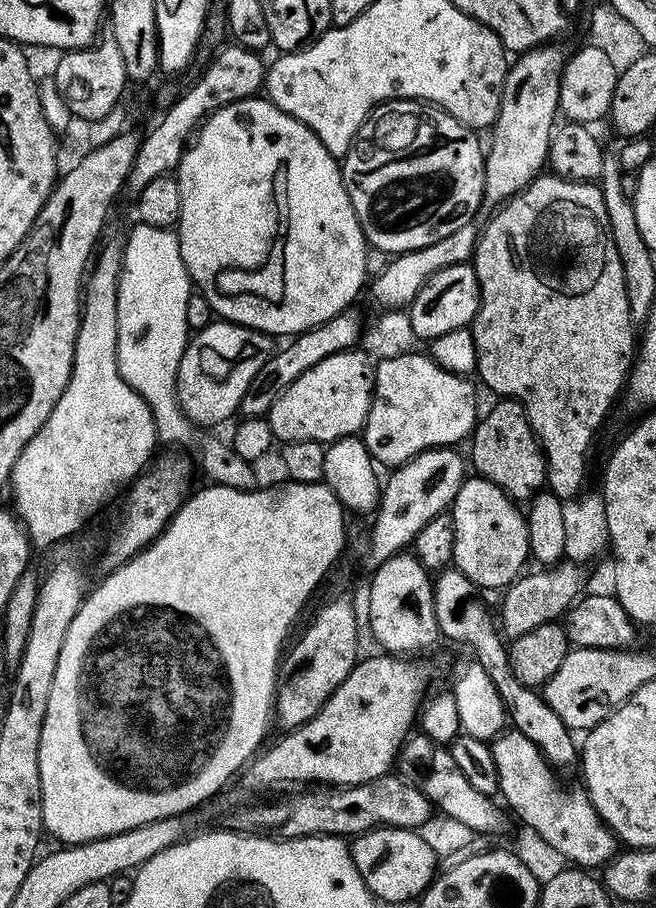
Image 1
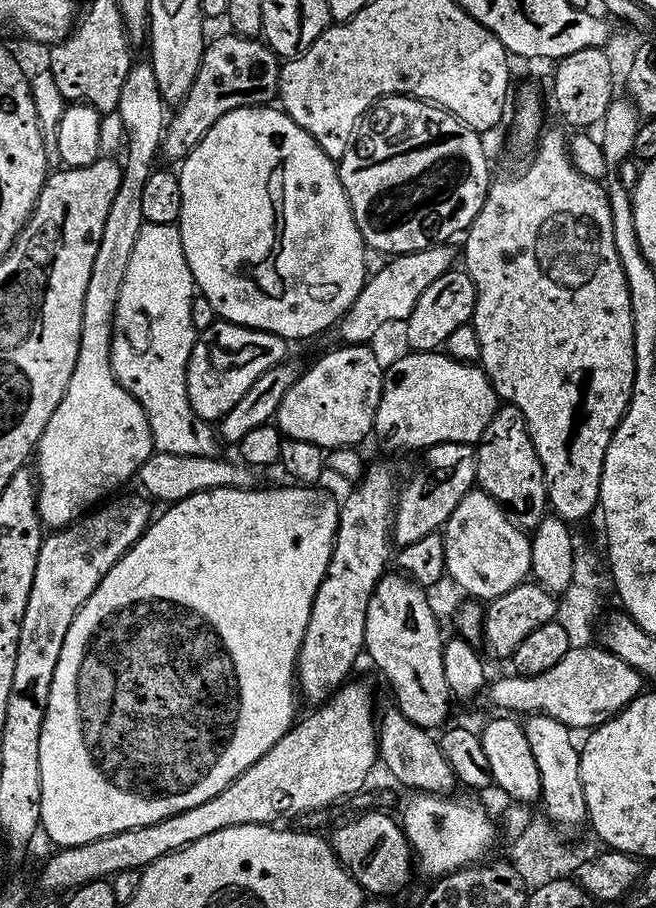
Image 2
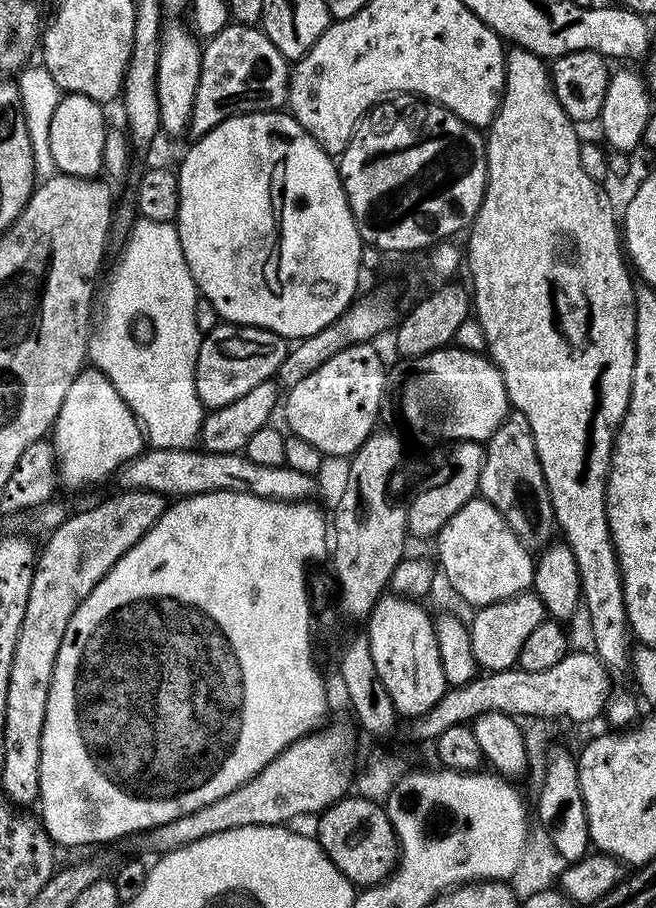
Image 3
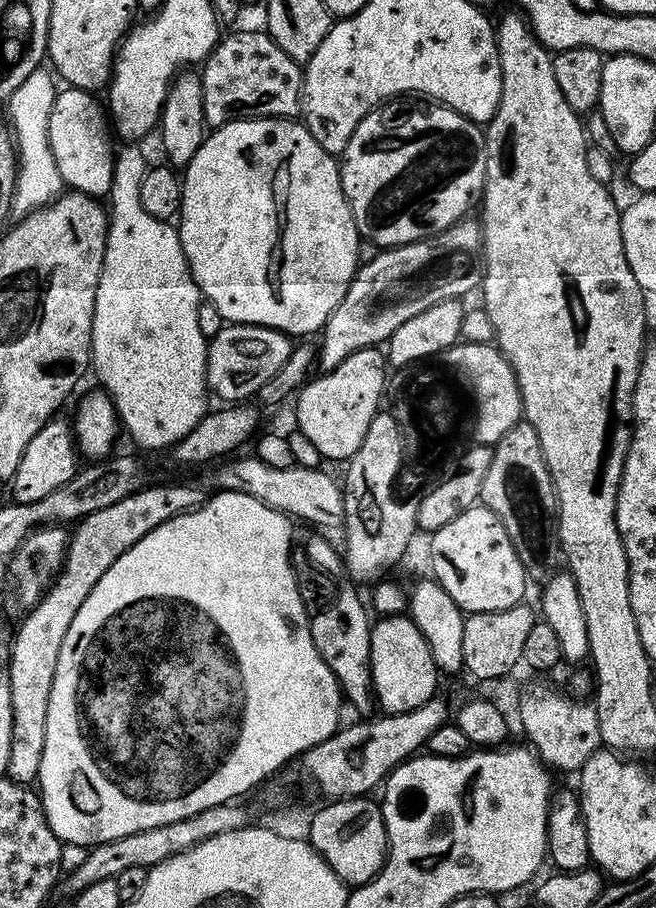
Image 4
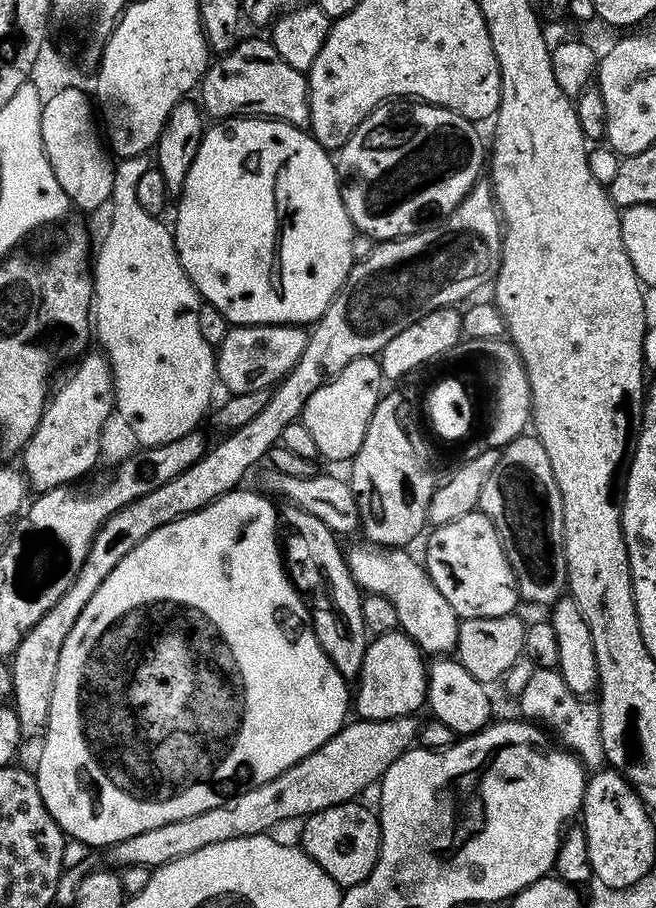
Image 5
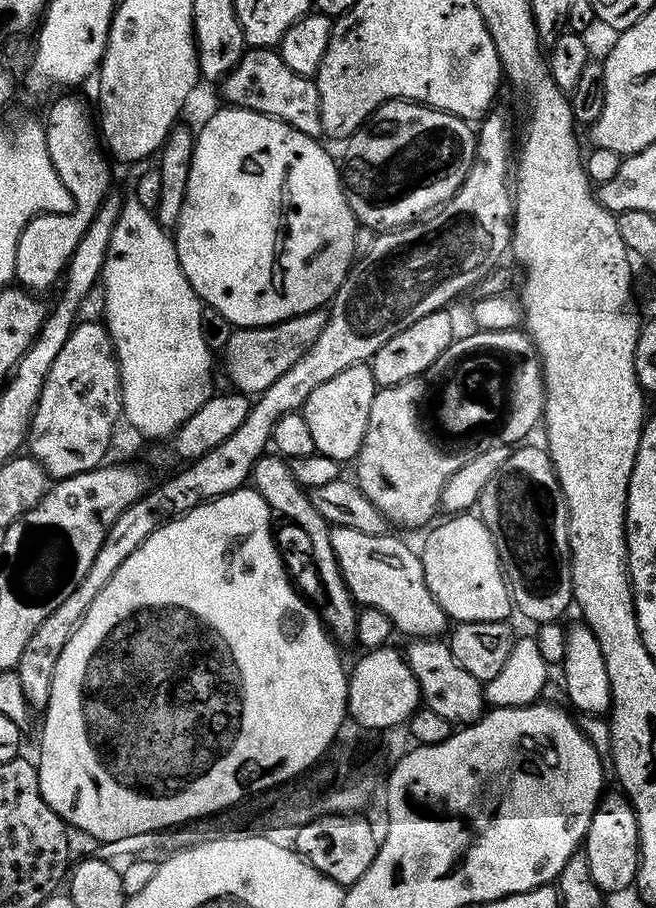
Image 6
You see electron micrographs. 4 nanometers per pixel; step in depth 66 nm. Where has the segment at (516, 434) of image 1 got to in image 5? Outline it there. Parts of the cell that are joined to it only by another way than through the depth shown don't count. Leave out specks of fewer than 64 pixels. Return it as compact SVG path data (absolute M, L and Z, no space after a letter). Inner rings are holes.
M534 434L514 438L500 449L498 466L490 470L478 505L498 530L504 553L516 579L516 591L521 601L551 606L565 595L568 587L568 567L564 549L562 494L546 458L546 446Z

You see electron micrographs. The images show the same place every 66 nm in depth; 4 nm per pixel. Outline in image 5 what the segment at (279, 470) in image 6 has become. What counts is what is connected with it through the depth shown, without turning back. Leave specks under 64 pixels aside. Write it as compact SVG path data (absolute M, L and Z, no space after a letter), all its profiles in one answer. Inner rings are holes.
M291 506L285 509L285 512L282 512L283 523L285 520L296 531L296 536L304 543L309 558L320 567L321 574L328 579L328 592L332 595L333 606L336 607L336 612L311 613L312 629L318 638L318 646L322 646L326 658L330 658L338 674L342 674L349 682L355 681L366 658L370 633L362 618L362 589L356 585L350 574L345 549L340 549L341 537L332 532L326 522L314 518L314 514L306 514L306 510Z

